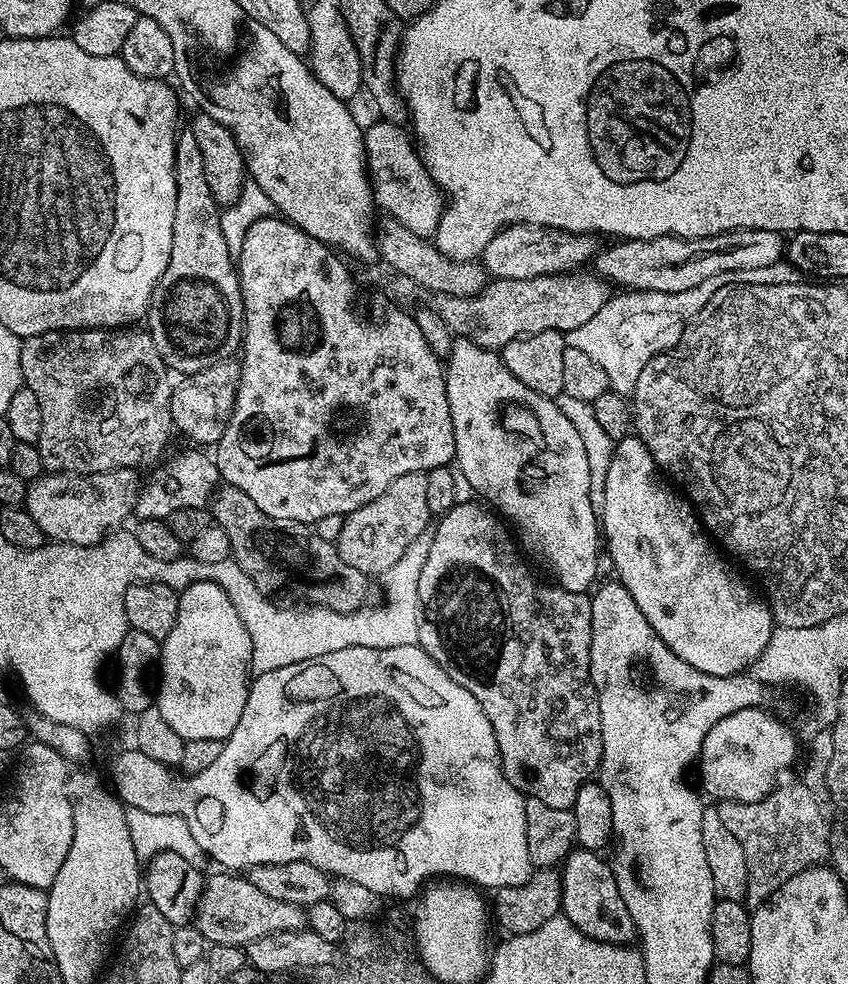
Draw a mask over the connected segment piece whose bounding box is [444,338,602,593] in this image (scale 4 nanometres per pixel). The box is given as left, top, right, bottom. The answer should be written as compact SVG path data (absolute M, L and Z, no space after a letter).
M460 338L453 343L452 353L446 358L444 381L446 382L446 398L450 402L450 418L454 422L455 467L460 468L462 474L466 474L466 482L470 482L472 491L477 497L485 496L485 498L480 498L487 501L501 517L507 518L509 521L512 519L520 527L521 537L519 536L519 539L522 544L522 539L524 539L525 545L523 544L523 547L525 549L528 547L556 575L553 576L555 583L571 592L587 593L597 583L596 571L600 568L600 556L596 553L596 547L599 544L601 547L602 532L598 527L598 512L592 503L592 495L590 494L590 458L586 458L586 449L582 447L582 438L579 436L578 430L574 430L573 424L566 419L566 414L562 414L562 410L553 397L543 396L530 390L530 386L525 386L507 369L501 357L493 349L478 346L473 340Z

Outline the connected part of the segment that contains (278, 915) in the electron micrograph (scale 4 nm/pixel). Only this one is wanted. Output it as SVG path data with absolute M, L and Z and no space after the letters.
M216 870L204 881L204 889L196 903L194 923L209 945L244 948L250 942L275 932L301 931L306 924L306 912L296 904L278 902L278 898L262 894L262 890L258 890L258 886L254 886L245 875Z

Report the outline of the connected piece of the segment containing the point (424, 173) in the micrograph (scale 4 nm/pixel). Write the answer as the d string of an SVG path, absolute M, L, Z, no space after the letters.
M379 122L364 133L364 154L368 157L368 174L372 181L372 195L379 207L402 226L425 238L435 237L444 213L446 197L401 125Z

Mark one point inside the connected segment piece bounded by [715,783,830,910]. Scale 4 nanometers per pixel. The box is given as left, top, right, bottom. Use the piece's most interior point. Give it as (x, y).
(785, 833)

